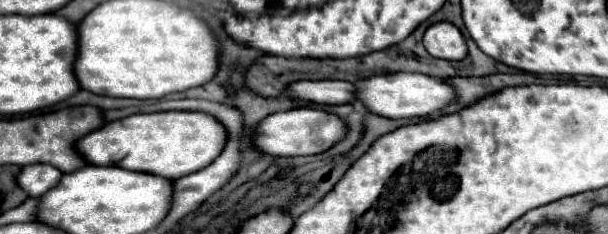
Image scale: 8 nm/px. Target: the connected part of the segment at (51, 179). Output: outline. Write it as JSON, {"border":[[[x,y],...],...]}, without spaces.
{"border":[[[34,164],[24,166],[18,174],[18,184],[28,192],[28,196],[40,198],[48,190],[52,190],[62,178],[62,172],[50,164]]]}

